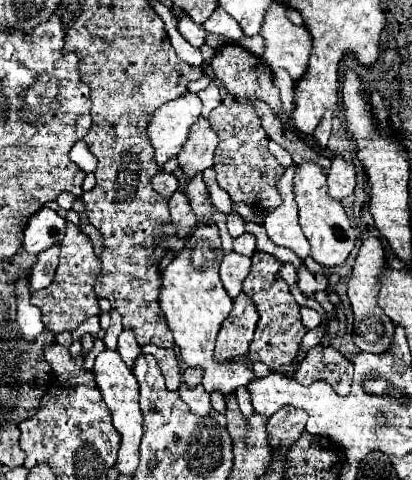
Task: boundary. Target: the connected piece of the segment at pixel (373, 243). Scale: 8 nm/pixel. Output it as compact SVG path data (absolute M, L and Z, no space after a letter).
M364 233L362 235L362 247L358 251L350 281L348 281L348 299L352 303L352 311L354 311L354 343L358 345L358 349L362 351L372 351L372 353L382 353L390 349L390 343L394 341L394 323L384 315L384 311L378 307L376 297L378 297L378 279L382 275L382 267L386 267L386 259L384 259L384 247L382 243Z

